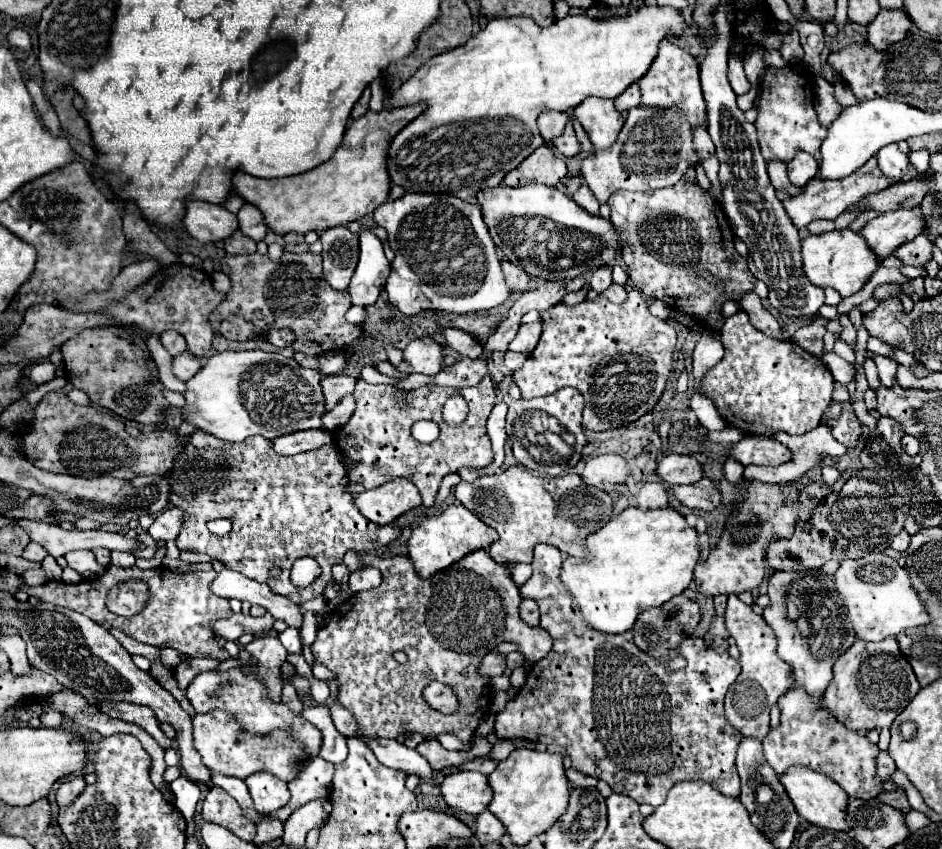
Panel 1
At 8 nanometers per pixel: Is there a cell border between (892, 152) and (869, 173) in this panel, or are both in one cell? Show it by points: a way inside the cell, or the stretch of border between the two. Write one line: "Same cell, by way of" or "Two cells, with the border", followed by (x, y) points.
Two cells, with the border (875, 157), (878, 159), (878, 164), (879, 167), (882, 169), (882, 172), (888, 178), (897, 181)

